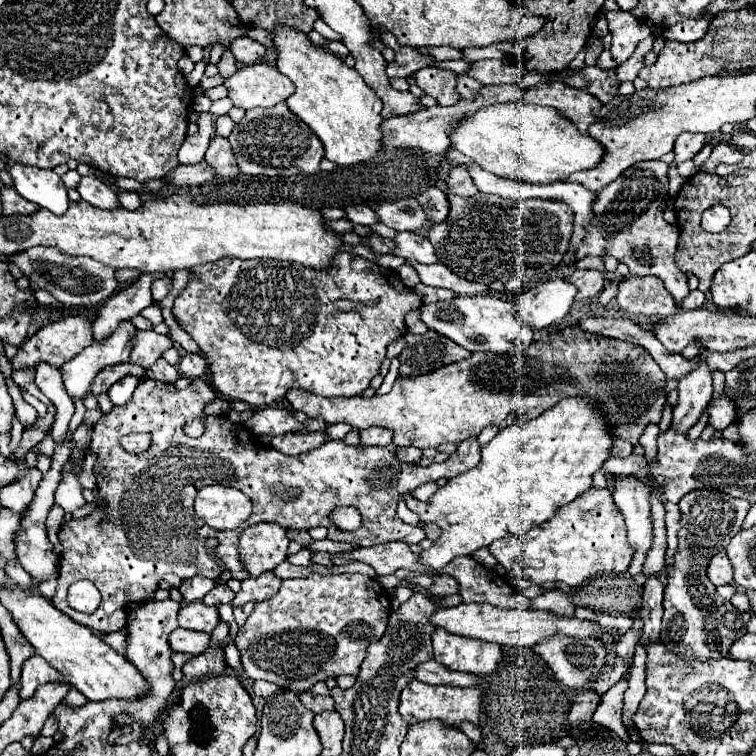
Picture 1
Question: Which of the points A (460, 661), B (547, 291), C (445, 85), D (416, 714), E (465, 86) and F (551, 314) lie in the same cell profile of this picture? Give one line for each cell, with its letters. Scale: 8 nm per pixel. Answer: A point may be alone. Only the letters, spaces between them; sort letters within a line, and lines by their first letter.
A
B F
C
D
E

